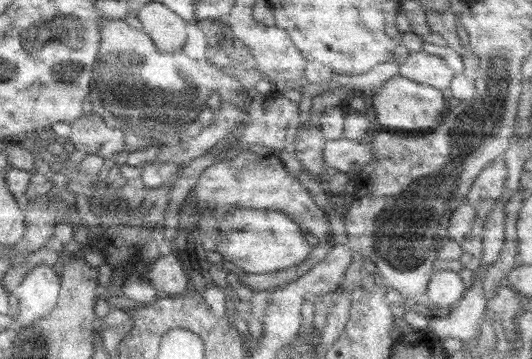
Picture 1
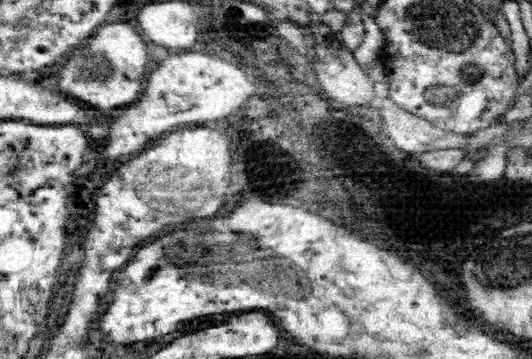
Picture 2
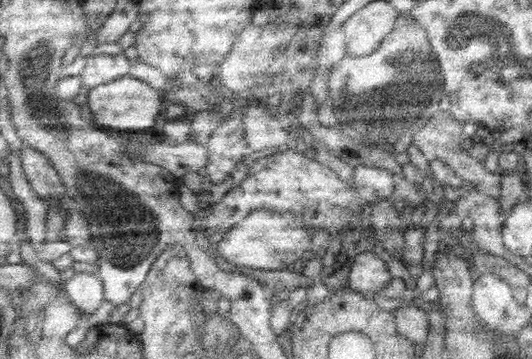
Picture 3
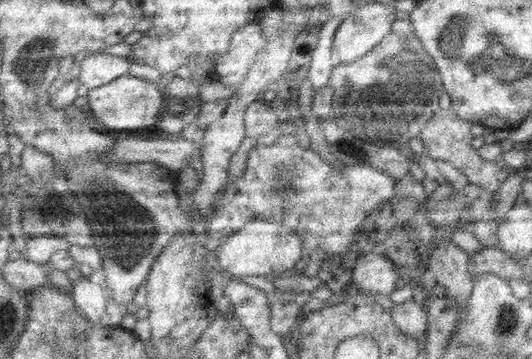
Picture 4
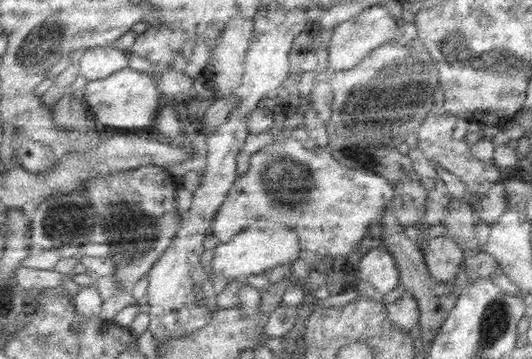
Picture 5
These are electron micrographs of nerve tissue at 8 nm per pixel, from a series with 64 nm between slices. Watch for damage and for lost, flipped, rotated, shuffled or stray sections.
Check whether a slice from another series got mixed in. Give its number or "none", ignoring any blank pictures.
2

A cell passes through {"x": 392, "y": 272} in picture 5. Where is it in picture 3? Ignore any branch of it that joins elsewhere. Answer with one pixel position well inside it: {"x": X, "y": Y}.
{"x": 371, "y": 275}

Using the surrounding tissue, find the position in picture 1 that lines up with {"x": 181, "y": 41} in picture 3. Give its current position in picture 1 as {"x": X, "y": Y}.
{"x": 348, "y": 38}

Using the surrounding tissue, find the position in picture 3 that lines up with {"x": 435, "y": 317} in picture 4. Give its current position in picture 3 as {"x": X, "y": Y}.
{"x": 432, "y": 316}

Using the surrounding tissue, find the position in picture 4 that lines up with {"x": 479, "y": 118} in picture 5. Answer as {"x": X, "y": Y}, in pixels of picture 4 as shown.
{"x": 488, "y": 122}

